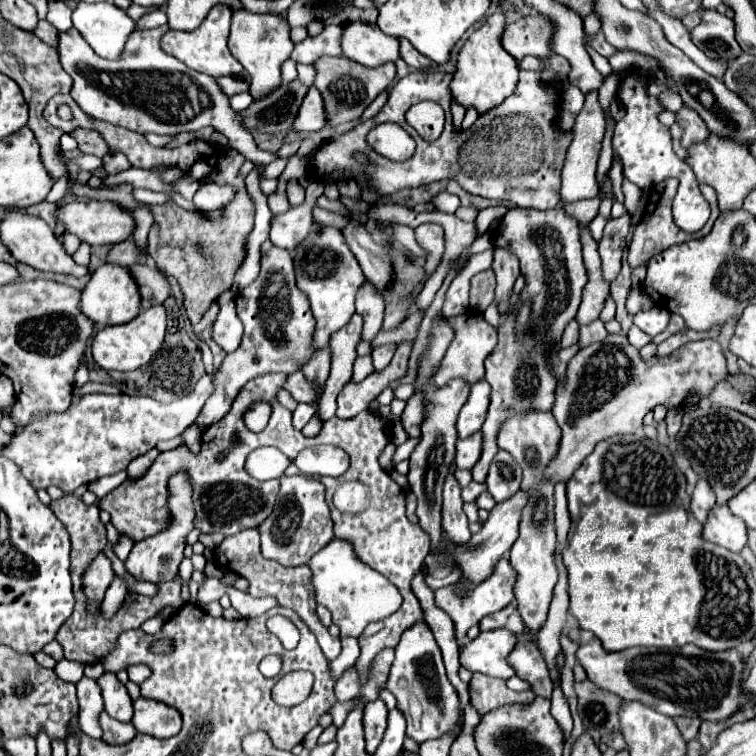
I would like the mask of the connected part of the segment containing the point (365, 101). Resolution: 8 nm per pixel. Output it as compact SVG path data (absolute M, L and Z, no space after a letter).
M322 56L316 60L316 82L314 86L322 92L326 114L328 114L328 126L338 126L342 122L352 122L362 116L362 112L372 104L372 100L384 92L394 76L396 76L396 66L392 62L382 64L380 68L364 68L362 64L356 64L354 60L346 60L344 56Z

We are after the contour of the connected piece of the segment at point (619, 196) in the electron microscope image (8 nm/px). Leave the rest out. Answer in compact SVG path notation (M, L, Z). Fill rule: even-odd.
M612 160L612 168L610 168L610 182L612 182L612 188L614 188L614 196L620 204L624 204L624 192L622 192L622 180L624 180L624 174L622 174L622 164L616 160Z

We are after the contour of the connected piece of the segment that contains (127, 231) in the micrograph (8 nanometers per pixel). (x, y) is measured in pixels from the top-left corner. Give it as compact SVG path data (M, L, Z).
M78 198L78 200L68 202L66 206L60 206L56 210L56 218L64 222L68 232L76 234L80 240L88 242L90 246L124 242L136 230L136 220L130 210L122 208L116 202L100 202L100 200L90 200L90 198Z

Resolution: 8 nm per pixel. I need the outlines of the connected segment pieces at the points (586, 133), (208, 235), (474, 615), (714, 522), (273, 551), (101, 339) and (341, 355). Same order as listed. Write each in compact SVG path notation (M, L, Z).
M598 90L588 92L588 96L584 96L584 108L580 110L580 114L576 118L576 124L574 124L572 132L574 132L574 140L568 148L566 162L564 162L564 168L562 168L562 192L560 194L562 194L564 204L598 196L596 162L598 162L602 136L604 136L604 114L602 114L602 106L598 102Z
M224 152L216 172L212 172L212 182L224 186L234 186L236 196L228 208L216 212L186 212L178 204L160 204L152 206L154 224L148 238L148 254L154 258L160 272L170 274L178 280L184 292L184 306L192 324L198 324L204 312L212 302L218 300L222 292L232 286L234 274L246 258L248 234L254 228L254 204L244 190L244 178L238 176L238 170L244 162L240 152Z
M502 558L498 562L498 566L494 568L492 576L486 578L482 584L474 586L468 596L456 596L456 588L454 586L448 586L448 588L440 588L434 592L434 602L438 608L442 608L454 622L454 628L456 628L456 642L458 646L464 646L466 644L466 632L470 626L478 624L484 616L488 614L494 614L498 610L502 610L504 606L508 606L512 600L514 600L514 584L516 584L516 572L512 572L512 566L506 558Z
M714 506L708 516L708 522L704 524L702 536L704 540L728 548L732 552L742 552L748 540L744 520L736 518L726 506Z
M282 476L282 488L278 494L278 504L268 520L258 528L262 542L262 556L276 560L284 566L302 566L318 550L322 550L332 538L332 518L330 508L324 500L324 484L316 478L294 478Z
M152 306L148 310L142 310L134 320L118 326L104 326L98 330L92 342L92 356L96 364L100 364L104 370L138 370L140 366L148 364L150 358L162 348L166 334L166 308L164 306Z
M354 314L342 330L330 336L330 378L326 382L318 410L322 420L328 420L336 414L336 396L342 390L342 386L352 378L352 364L356 360L356 346L360 340L362 330L358 314Z

